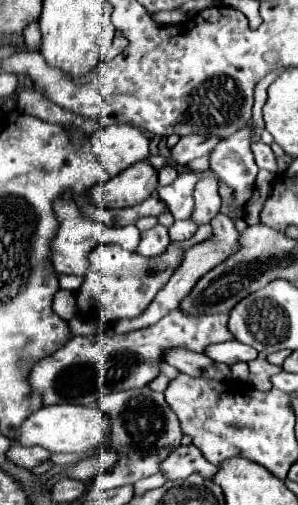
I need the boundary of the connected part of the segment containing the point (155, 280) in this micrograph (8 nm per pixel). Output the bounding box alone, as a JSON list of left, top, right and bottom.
[77,245,183,325]

